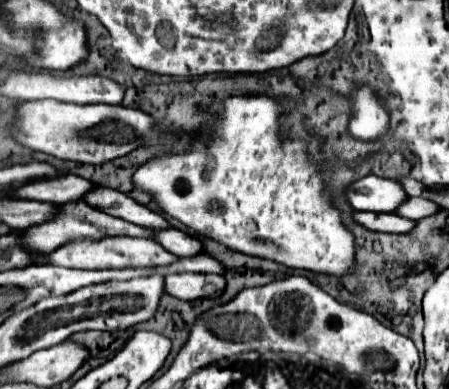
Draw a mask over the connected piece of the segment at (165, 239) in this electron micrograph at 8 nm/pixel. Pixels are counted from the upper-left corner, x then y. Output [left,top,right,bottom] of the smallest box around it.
[155,228,201,256]

